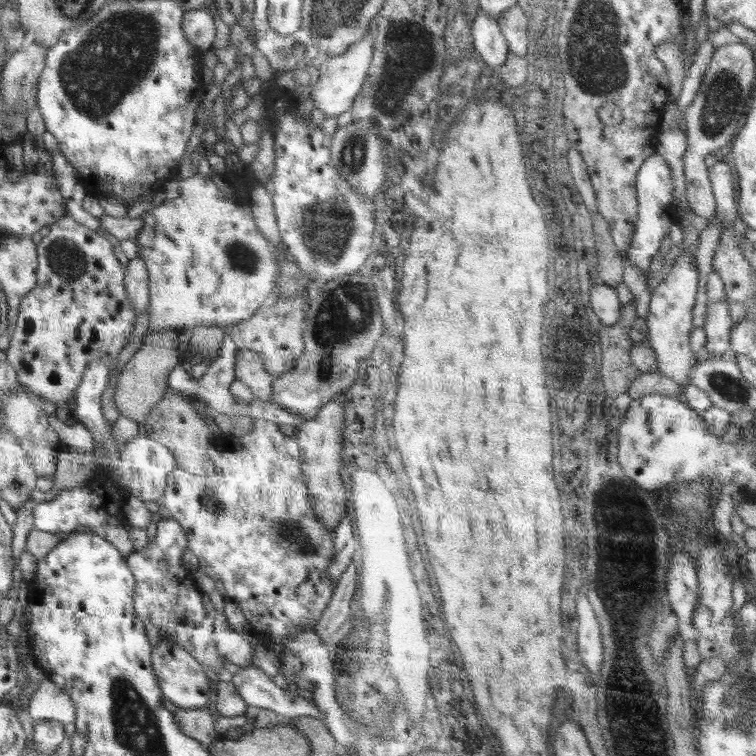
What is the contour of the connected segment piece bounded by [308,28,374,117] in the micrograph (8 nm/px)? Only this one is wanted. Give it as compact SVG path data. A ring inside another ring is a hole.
M371 28L358 41L355 42L344 54L326 60L319 67L320 75L316 83L308 88L309 97L313 105L322 110L325 116L338 116L351 110L354 99L358 96L363 82L370 70L372 60L374 28Z

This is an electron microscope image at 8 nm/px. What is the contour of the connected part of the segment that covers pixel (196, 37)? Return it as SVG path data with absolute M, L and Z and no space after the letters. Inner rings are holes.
M209 9L186 11L181 25L183 34L196 50L203 52L211 48L216 29Z

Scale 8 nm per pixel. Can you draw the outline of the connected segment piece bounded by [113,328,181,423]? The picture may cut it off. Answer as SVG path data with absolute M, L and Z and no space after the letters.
M167 328L162 332L147 332L142 338L141 348L128 361L126 366L119 372L114 404L122 416L131 418L136 423L144 423L153 406L167 391L167 382L172 369L179 364L180 351L179 335L181 330Z

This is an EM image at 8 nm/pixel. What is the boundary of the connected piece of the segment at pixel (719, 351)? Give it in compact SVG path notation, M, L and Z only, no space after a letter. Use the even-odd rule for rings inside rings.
M724 299L707 304L706 320L703 329L706 333L705 348L700 357L720 358L730 349L731 330L734 325L729 313L729 303Z

